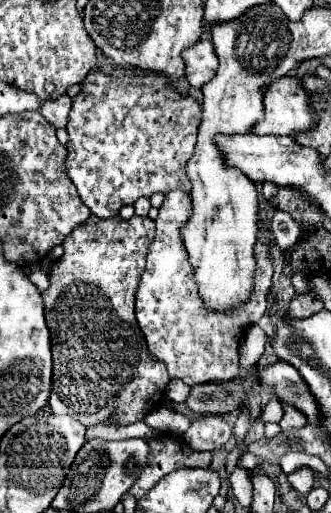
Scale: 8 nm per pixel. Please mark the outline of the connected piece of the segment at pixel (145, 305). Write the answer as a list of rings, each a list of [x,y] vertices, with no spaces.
[[[175,190],[165,196],[165,202],[159,208],[157,236],[149,246],[147,270],[137,288],[135,300],[135,316],[141,332],[145,334],[145,342],[149,352],[165,362],[169,376],[179,378],[185,384],[193,386],[199,382],[223,382],[231,380],[239,372],[239,340],[249,324],[257,324],[267,306],[267,294],[271,288],[273,266],[267,252],[267,242],[271,234],[261,226],[259,220],[259,238],[255,246],[257,272],[255,272],[255,288],[253,298],[233,314],[209,314],[203,310],[203,304],[197,296],[193,270],[189,266],[179,228],[189,218],[191,200],[187,192]]]

